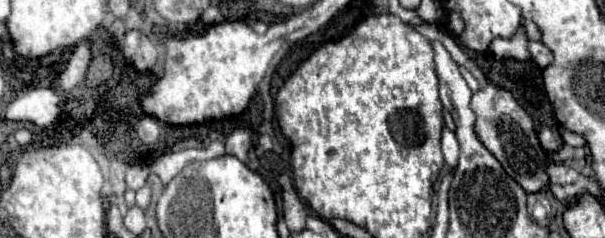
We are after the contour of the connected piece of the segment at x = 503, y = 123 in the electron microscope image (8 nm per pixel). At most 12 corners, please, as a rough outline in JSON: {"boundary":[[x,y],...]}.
{"boundary":[[506,90],[472,96],[476,134],[530,194],[546,188],[532,118]]}

